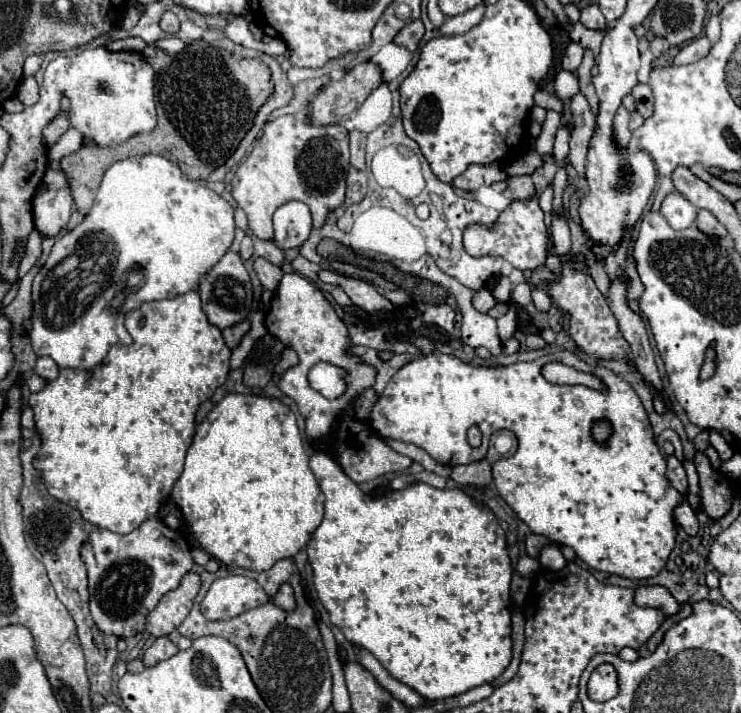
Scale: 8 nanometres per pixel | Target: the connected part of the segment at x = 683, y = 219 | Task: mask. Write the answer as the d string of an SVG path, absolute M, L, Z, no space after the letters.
M679 191L669 193L661 205L661 213L673 229L687 229L695 221L697 211L699 209L691 205L691 201L687 201Z

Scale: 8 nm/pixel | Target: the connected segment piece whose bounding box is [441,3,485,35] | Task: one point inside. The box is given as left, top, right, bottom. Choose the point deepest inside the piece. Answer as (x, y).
(462, 23)

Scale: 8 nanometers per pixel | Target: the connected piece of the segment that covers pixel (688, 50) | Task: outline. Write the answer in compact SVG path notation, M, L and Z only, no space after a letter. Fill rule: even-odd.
M697 37L693 39L691 43L687 43L679 55L673 59L675 65L689 65L689 63L695 63L699 59L703 59L707 53L711 51L711 43L707 37Z

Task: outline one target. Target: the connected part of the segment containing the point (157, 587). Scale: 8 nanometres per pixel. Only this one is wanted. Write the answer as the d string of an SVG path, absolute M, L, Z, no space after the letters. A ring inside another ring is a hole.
M147 519L139 529L127 533L127 535L115 535L111 531L95 527L89 533L89 539L83 543L81 549L83 563L87 565L89 575L89 593L91 593L91 617L95 625L107 633L121 639L133 637L137 633L145 631L145 619L153 611L153 607L161 601L161 597L169 591L175 591L181 583L181 579L191 571L191 545L179 531L169 531L169 527L159 519Z

